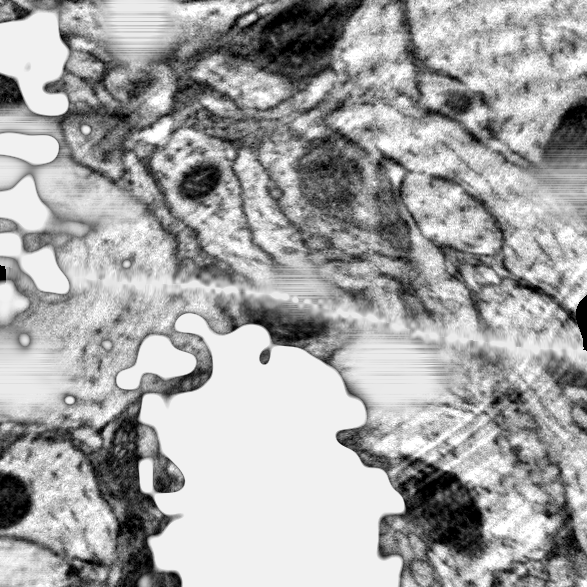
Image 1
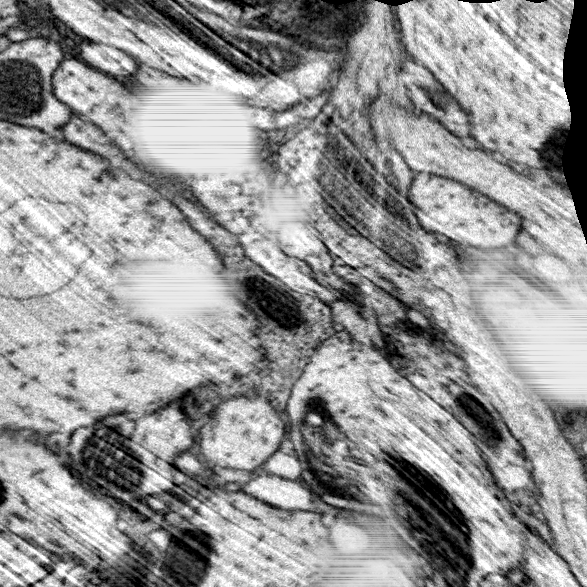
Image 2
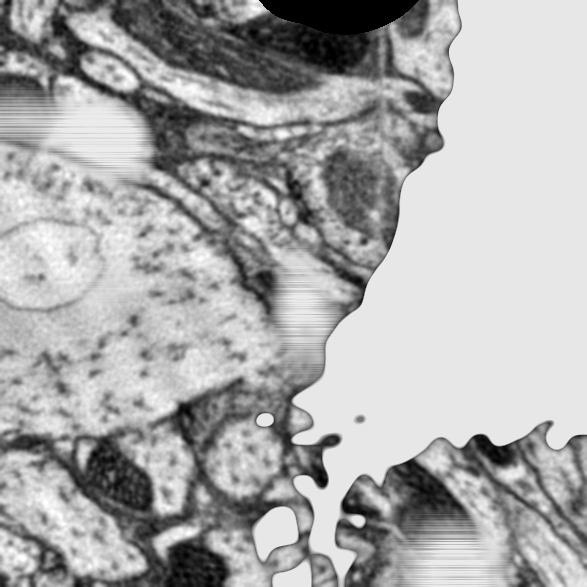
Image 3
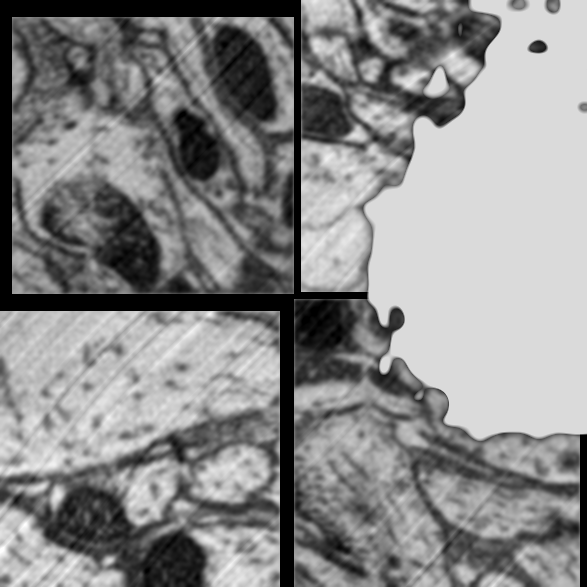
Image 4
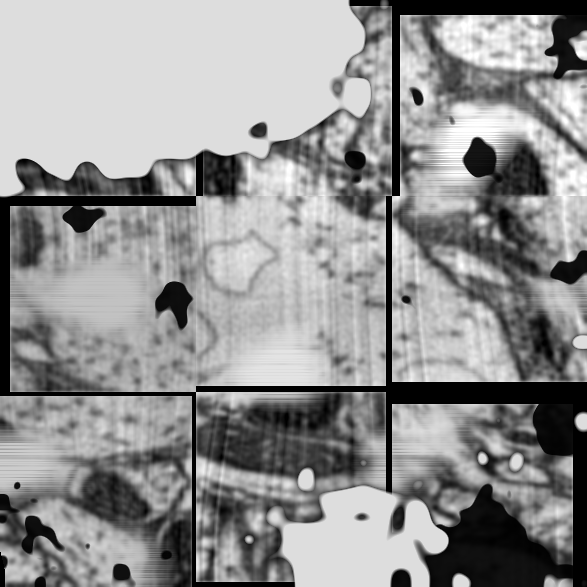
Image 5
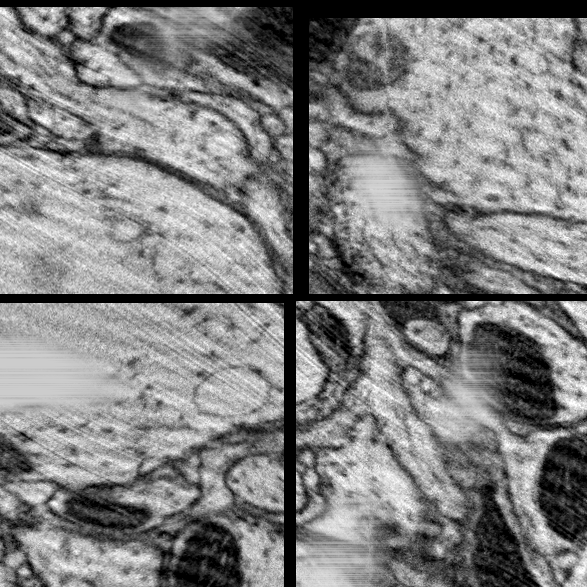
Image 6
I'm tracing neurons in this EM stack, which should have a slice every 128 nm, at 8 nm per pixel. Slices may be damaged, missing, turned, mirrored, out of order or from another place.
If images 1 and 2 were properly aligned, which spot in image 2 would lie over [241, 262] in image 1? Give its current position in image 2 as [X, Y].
[270, 271]

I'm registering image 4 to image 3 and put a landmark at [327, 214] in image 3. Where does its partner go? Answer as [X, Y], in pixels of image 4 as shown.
[319, 500]

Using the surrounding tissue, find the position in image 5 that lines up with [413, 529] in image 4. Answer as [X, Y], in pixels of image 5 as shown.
[420, 75]

